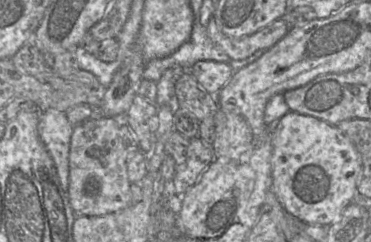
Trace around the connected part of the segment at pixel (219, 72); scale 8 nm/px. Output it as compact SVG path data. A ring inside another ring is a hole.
M198 61L188 70L200 86L212 95L218 95L234 74L227 63L215 61Z

